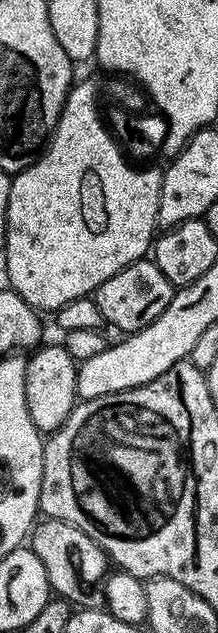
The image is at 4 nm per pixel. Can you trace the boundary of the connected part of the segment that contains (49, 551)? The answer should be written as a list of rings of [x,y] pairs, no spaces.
[[[42,519],[31,533],[31,547],[39,562],[43,562],[43,570],[47,570],[50,589],[60,599],[78,609],[105,608],[107,557],[97,543],[79,530],[79,526],[66,520]]]

